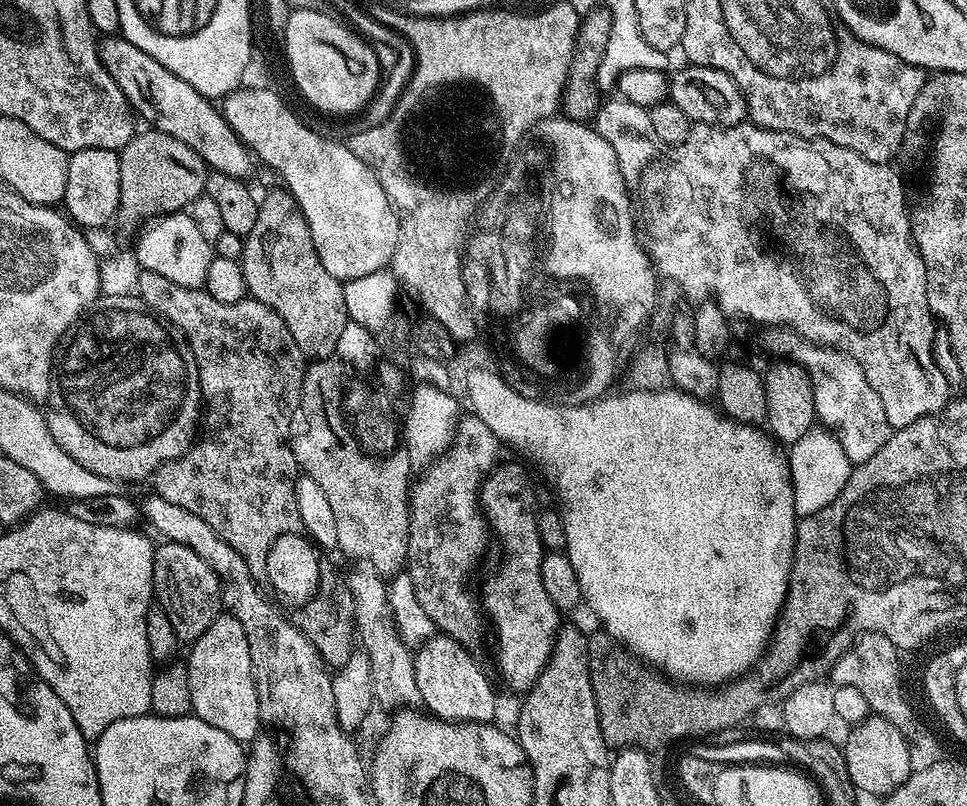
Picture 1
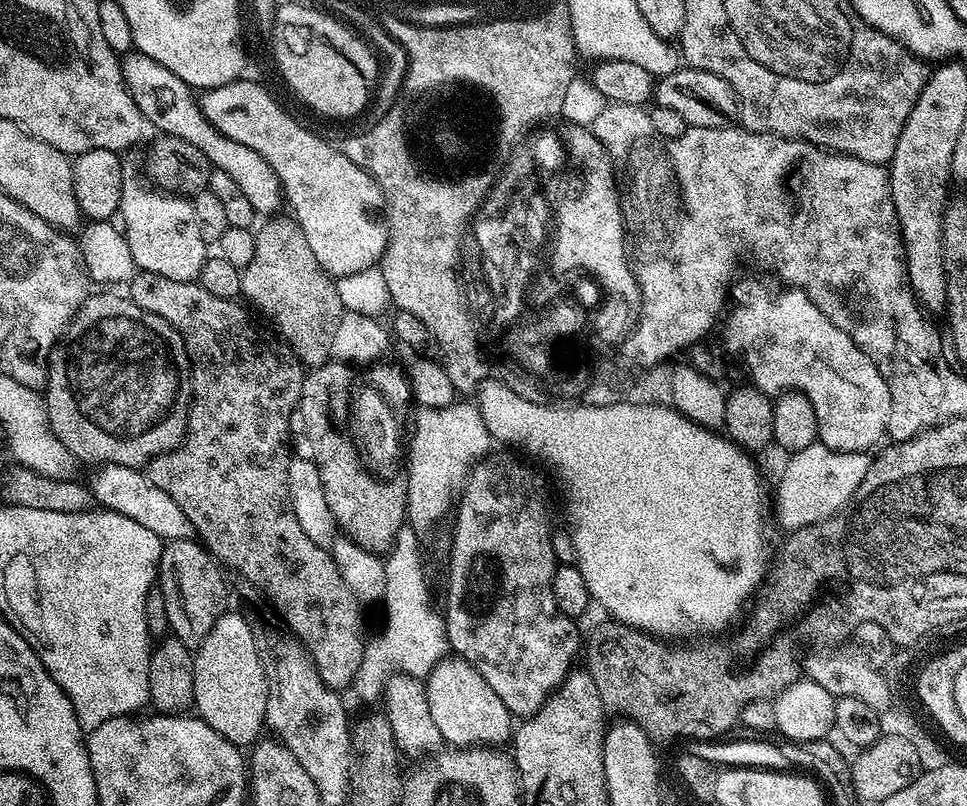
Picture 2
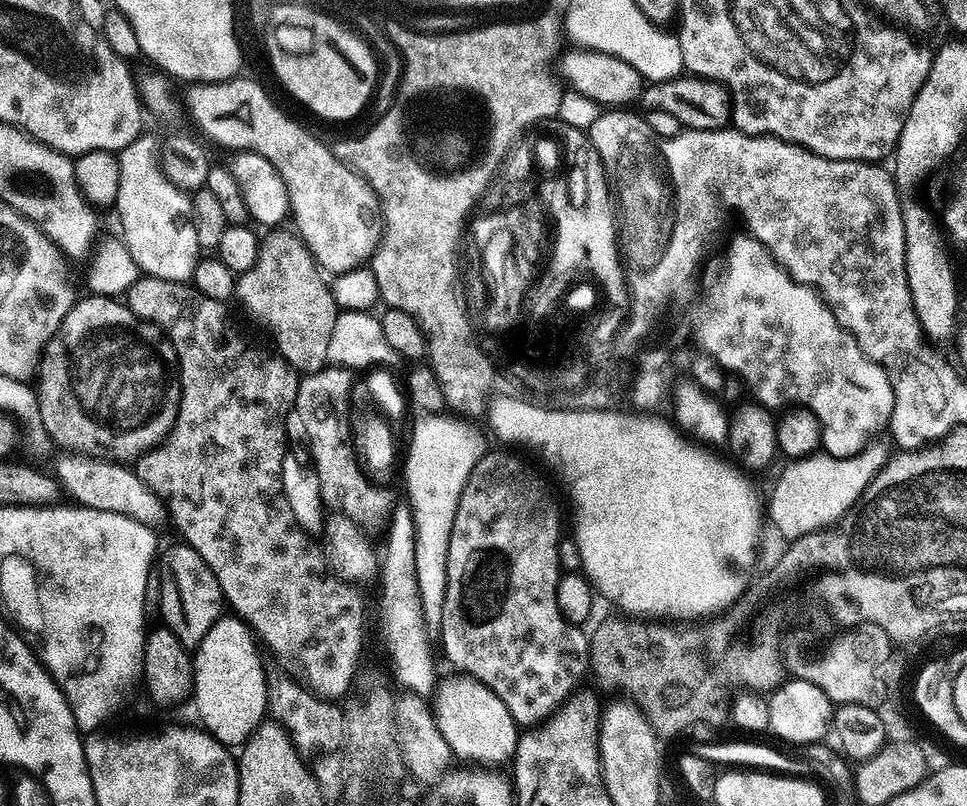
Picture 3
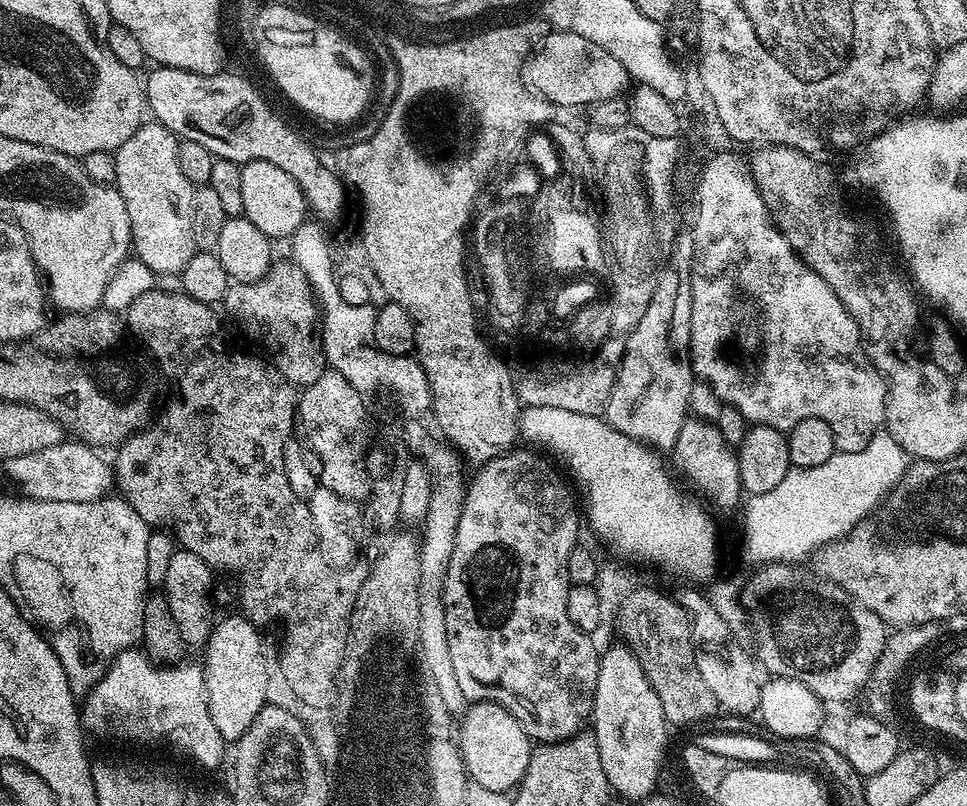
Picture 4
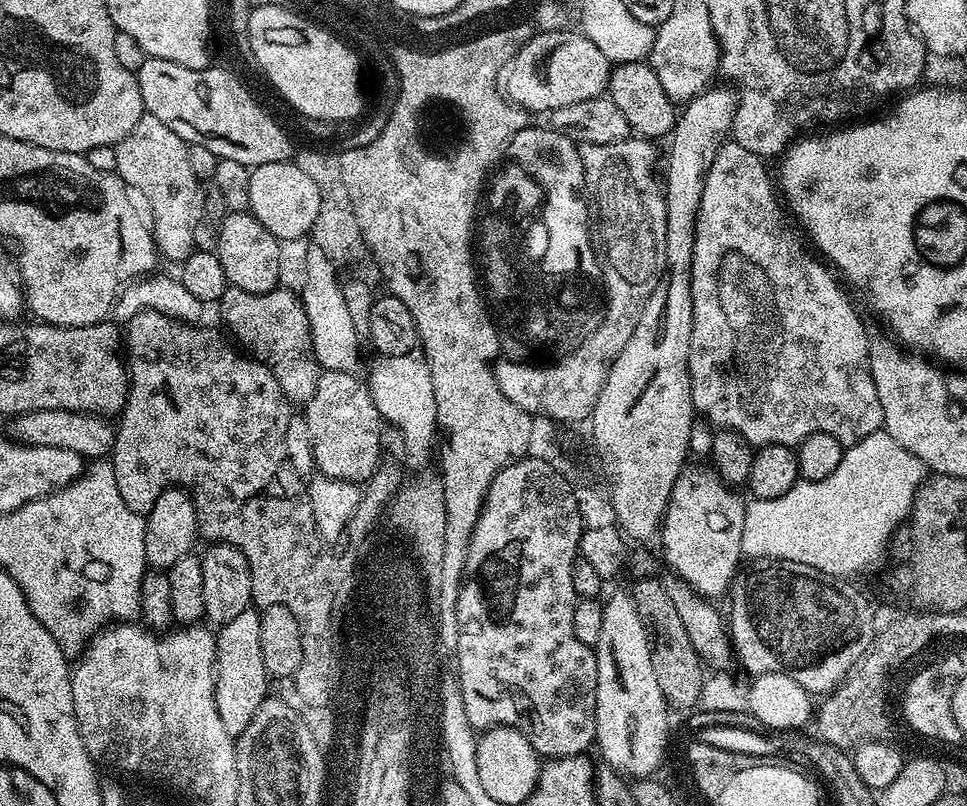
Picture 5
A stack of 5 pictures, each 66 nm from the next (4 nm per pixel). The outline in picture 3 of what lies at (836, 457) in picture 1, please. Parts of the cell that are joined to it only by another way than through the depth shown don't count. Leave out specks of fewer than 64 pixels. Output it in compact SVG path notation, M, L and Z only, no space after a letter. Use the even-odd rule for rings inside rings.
M877 438L850 458L834 458L827 454L813 454L803 460L785 463L772 497L766 500L766 516L787 538L805 536L826 528L847 516L860 503L868 484L881 472L890 457L890 450Z

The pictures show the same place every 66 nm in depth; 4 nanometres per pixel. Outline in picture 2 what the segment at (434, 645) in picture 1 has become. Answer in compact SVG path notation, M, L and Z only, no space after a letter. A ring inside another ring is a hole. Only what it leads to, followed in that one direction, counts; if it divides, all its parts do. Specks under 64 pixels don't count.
M448 654L444 659L438 660L427 676L426 685L428 685L426 699L430 716L434 720L434 726L440 732L441 741L448 742L449 740L452 746L500 746L504 739L505 743L513 735L514 717L502 702L502 698L498 698L498 694L490 690L486 678L482 678L482 674L474 670L474 666L470 666L459 656Z

